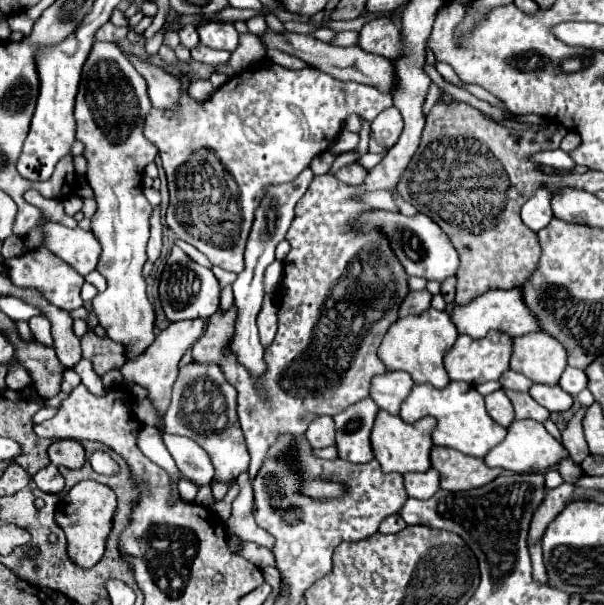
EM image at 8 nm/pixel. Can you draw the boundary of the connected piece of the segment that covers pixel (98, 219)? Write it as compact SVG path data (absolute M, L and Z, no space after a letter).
M96 41L84 67L82 67L82 79L76 95L76 107L74 107L74 119L78 125L76 139L84 145L84 157L88 161L86 179L94 191L94 199L98 203L98 209L92 217L92 233L102 245L102 255L98 261L98 271L106 277L108 289L104 293L98 293L92 301L94 315L98 323L106 329L108 337L122 343L128 349L128 357L136 357L144 353L150 343L156 339L154 335L154 309L146 297L146 281L142 275L142 267L146 263L146 243L150 237L150 215L152 205L142 193L142 173L148 163L152 163L158 155L158 149L146 141L142 135L144 129L144 117L150 111L150 99L146 93L146 81L142 75L130 65L126 55L114 45L114 43L100 43Z

